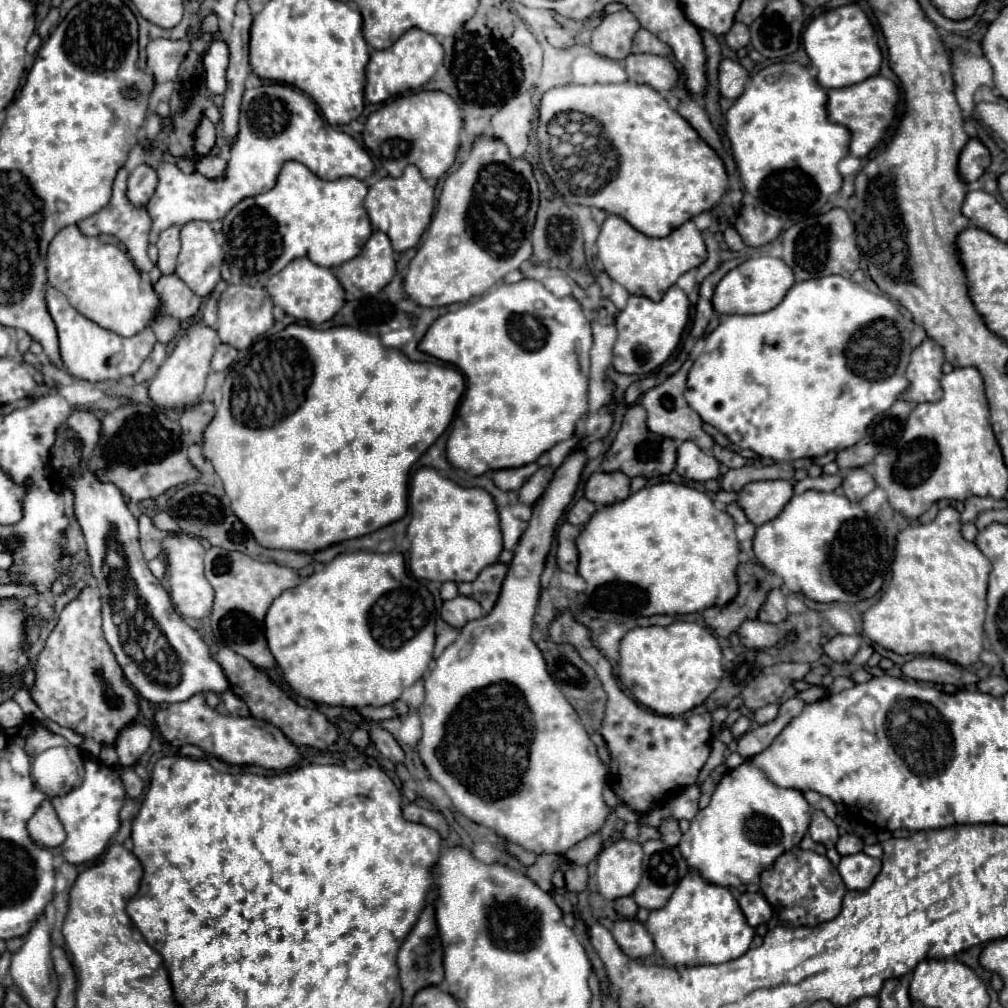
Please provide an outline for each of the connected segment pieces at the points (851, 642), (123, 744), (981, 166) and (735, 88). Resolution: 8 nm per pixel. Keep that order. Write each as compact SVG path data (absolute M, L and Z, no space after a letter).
M839 634L839 636L831 638L823 646L823 650L825 650L825 654L827 654L827 658L831 662L849 662L855 656L855 652L859 650L859 644L861 644L861 636L859 634L855 634L855 636Z
M129 724L125 726L117 740L115 740L115 748L117 748L117 754L119 754L119 764L135 764L141 754L149 748L149 742L151 742L151 730L145 726L145 724Z
M971 138L959 156L959 176L963 182L975 182L991 164L989 150L977 140Z
M723 58L721 64L719 64L719 92L721 96L729 98L729 100L735 100L741 96L741 92L745 90L745 84L747 84L747 70L731 60L731 58Z

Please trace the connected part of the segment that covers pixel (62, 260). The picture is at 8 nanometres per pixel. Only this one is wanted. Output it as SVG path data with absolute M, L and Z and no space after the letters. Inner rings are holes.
M67 226L51 240L47 250L47 278L49 284L61 290L75 310L93 320L95 324L119 334L119 336L135 336L151 326L163 314L163 302L155 294L149 274L135 268L131 258L127 256L125 246L113 236L81 236L77 226Z

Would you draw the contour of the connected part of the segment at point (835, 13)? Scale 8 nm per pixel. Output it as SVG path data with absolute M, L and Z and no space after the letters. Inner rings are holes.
M857 4L828 10L809 22L803 32L803 46L811 64L817 68L817 82L823 88L845 88L857 84L881 68L881 50L867 14Z

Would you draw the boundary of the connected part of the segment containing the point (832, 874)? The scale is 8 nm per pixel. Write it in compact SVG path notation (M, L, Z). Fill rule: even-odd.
M793 850L783 852L771 864L771 868L759 874L759 888L771 908L777 912L777 916L793 926L817 926L835 918L841 912L841 902L847 892L831 860L827 856L819 856L813 850L805 850L805 860Z

